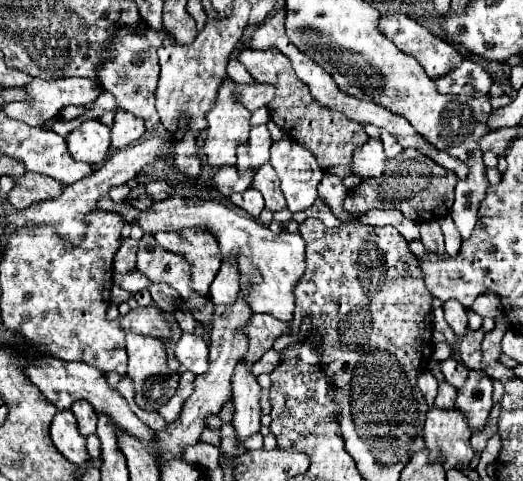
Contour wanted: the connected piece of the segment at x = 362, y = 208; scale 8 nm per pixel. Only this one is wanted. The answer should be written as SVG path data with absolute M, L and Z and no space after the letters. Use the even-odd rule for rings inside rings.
M403 149L395 159L387 159L387 167L381 177L363 179L361 185L349 191L345 199L345 209L353 215L363 215L373 207L397 209L415 223L433 221L451 213L455 185L457 177L451 171L445 171L441 165L433 163L427 155L419 153L417 149Z

